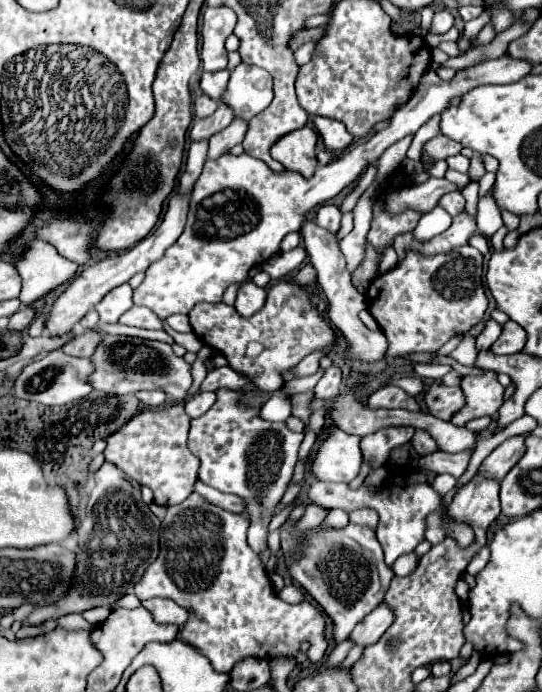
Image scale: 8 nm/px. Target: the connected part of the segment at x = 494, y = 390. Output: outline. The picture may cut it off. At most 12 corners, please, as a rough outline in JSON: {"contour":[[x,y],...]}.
{"contour":[[493,371],[463,377],[467,403],[451,419],[457,427],[495,415],[505,388]]}

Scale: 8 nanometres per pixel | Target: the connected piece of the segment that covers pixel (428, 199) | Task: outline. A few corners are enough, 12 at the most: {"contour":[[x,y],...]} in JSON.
{"contour":[[431,177],[421,185],[385,197],[391,213],[419,209],[427,213],[445,193],[461,187]]}

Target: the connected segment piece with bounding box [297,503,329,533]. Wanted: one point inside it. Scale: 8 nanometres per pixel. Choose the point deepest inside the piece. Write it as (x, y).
(313, 516)

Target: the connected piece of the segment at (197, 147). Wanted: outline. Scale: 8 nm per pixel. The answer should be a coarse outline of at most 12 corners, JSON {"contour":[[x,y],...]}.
{"contour":[[207,141],[191,143],[179,193],[189,195],[207,159]]}

